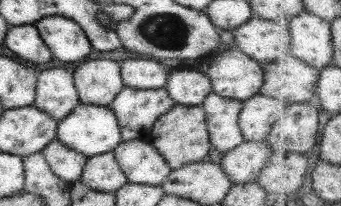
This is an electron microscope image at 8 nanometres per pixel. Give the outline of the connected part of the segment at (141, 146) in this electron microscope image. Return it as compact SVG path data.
M146 139L122 141L112 155L131 184L159 187L171 170Z

